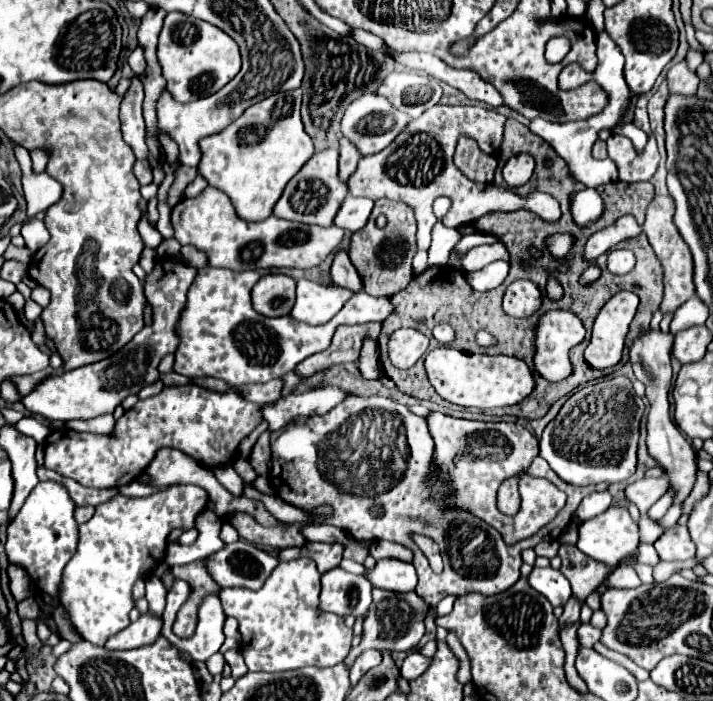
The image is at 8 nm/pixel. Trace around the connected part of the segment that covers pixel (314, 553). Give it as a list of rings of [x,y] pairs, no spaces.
[[[306,542],[302,548],[282,548],[278,552],[278,560],[294,560],[294,558],[300,558],[300,556],[306,556],[306,558],[312,558],[316,562],[316,568],[320,574],[336,568],[342,560],[342,552],[344,552],[344,546],[334,542],[334,544],[326,544],[326,542]]]

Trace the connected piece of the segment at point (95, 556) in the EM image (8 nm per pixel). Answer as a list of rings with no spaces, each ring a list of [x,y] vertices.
[[[172,486],[160,494],[131,498],[120,493],[108,500],[106,504],[96,507],[94,516],[78,526],[78,550],[74,552],[72,560],[66,564],[62,572],[62,582],[58,586],[58,600],[60,606],[66,610],[72,628],[88,642],[96,646],[104,646],[110,636],[120,632],[130,624],[130,610],[134,608],[134,600],[130,598],[130,590],[140,574],[150,574],[154,566],[164,560],[166,540],[170,530],[194,528],[194,518],[204,510],[208,502],[206,490],[198,486]]]

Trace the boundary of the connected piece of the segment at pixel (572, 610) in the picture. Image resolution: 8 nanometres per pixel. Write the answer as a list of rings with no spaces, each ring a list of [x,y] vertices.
[[[570,598],[570,600],[566,602],[564,612],[562,612],[562,616],[558,618],[558,630],[564,630],[566,626],[572,626],[572,624],[576,624],[576,622],[580,620],[580,604],[582,604],[582,602],[578,602],[578,600],[574,600],[574,598]]]

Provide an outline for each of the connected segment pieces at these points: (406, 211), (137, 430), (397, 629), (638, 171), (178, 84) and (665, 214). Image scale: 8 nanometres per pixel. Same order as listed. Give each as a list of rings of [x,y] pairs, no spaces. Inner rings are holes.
[[[386,198],[378,200],[374,204],[368,224],[352,236],[348,254],[364,282],[364,292],[368,292],[370,296],[390,298],[396,292],[404,290],[412,280],[412,258],[416,254],[416,218],[412,208],[404,202],[392,202]],[[380,214],[386,216],[388,220],[384,228],[376,226],[376,218]],[[378,242],[380,242],[380,268],[378,268]]]
[[[200,386],[164,388],[158,396],[138,400],[132,410],[126,410],[116,422],[114,432],[108,436],[70,432],[70,428],[50,432],[44,446],[44,466],[82,486],[118,488],[138,480],[158,448],[164,446],[178,448],[206,466],[228,464],[234,458],[240,440],[262,422],[260,408],[262,404],[242,400],[234,390],[220,394]]]
[[[374,588],[372,594],[374,594],[374,602],[368,610],[366,620],[364,620],[362,642],[360,642],[358,648],[352,648],[346,662],[354,660],[362,650],[368,650],[368,648],[388,650],[388,652],[408,652],[410,648],[414,648],[414,644],[420,642],[420,638],[426,632],[424,618],[426,618],[426,612],[428,612],[428,604],[416,592],[408,592],[408,594],[396,592],[394,594],[394,592]]]
[[[648,134],[648,142],[642,152],[636,152],[632,140],[621,135],[611,135],[606,145],[608,157],[618,166],[618,180],[638,182],[650,180],[654,176],[660,160],[654,134]],[[610,145],[613,145],[613,148],[610,149]]]
[[[170,12],[166,16],[158,40],[158,60],[168,80],[168,92],[180,104],[216,94],[240,72],[238,44],[220,28],[182,12]]]
[[[656,194],[646,208],[646,222],[642,226],[642,230],[648,236],[648,242],[652,244],[654,252],[658,254],[658,260],[662,262],[662,268],[664,268],[664,300],[660,304],[662,314],[674,314],[676,308],[680,308],[686,300],[690,300],[694,296],[692,256],[690,256],[690,250],[686,248],[686,242],[682,240],[678,228],[672,222],[672,214],[674,214],[674,200],[670,200],[670,196]]]

